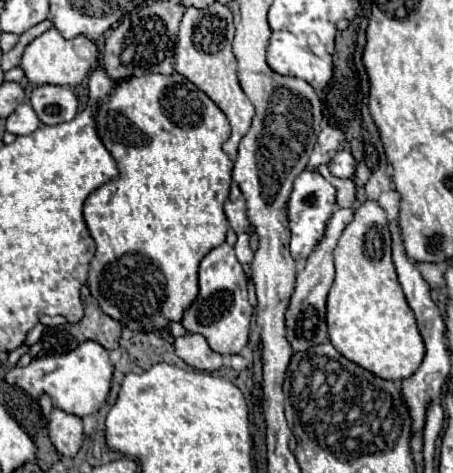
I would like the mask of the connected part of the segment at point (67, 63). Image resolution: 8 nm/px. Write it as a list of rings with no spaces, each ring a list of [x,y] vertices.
[[[50,28],[42,36],[38,36],[30,46],[26,46],[22,60],[18,64],[20,70],[24,70],[30,84],[54,84],[54,86],[78,86],[88,70],[92,68],[92,62],[96,60],[98,50],[92,40],[80,36],[74,40],[64,40],[60,32]]]

